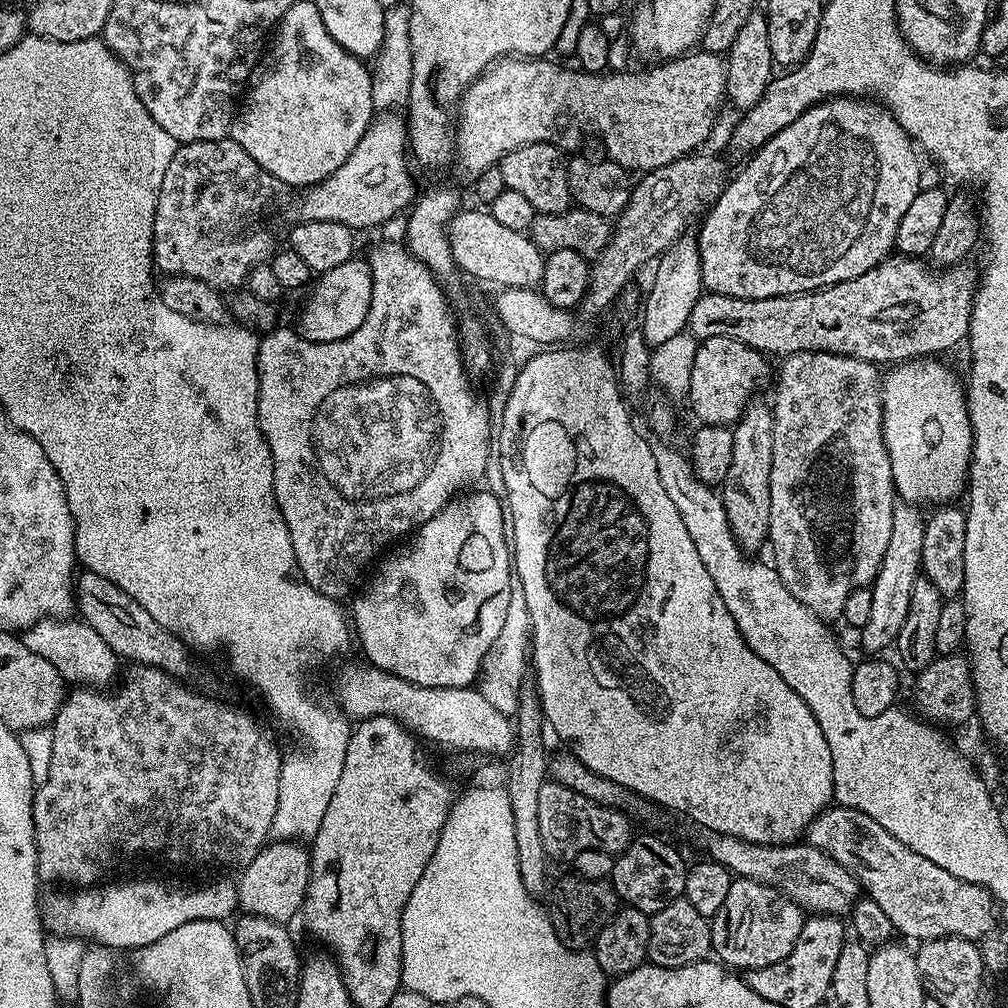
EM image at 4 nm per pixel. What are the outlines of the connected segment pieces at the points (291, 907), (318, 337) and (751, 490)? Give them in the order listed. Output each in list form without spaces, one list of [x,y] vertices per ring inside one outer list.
[[[276,840],[265,843],[260,853],[250,863],[244,865],[239,873],[236,893],[240,899],[239,907],[247,915],[261,916],[285,926],[301,915],[310,882],[312,857],[303,843],[294,840]]]
[[[353,258],[342,262],[342,266],[334,266],[334,270],[319,273],[307,293],[308,301],[300,312],[300,335],[310,342],[338,342],[338,338],[354,334],[370,310],[371,293],[372,275],[367,259]]]
[[[759,398],[753,399],[744,408],[744,412],[732,428],[734,438],[734,451],[730,457],[730,470],[726,470],[726,478],[718,495],[724,501],[726,518],[738,546],[745,553],[756,554],[760,547],[765,547],[768,539],[768,527],[770,526],[770,462],[774,454],[774,418],[772,417],[772,405],[763,404]]]

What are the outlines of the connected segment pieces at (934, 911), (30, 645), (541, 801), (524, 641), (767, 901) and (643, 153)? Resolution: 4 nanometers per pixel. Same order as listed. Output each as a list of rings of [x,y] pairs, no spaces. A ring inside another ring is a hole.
[[[825,808],[810,822],[806,840],[842,865],[860,885],[863,895],[882,908],[895,931],[915,942],[943,936],[961,936],[978,942],[997,927],[998,912],[986,889],[962,882],[954,878],[954,874],[946,874],[942,866],[934,866],[930,858],[914,854],[910,846],[898,842],[890,830],[882,830],[882,826],[862,814],[862,810]]]
[[[79,618],[39,620],[34,626],[23,629],[22,639],[26,650],[34,650],[34,654],[46,658],[46,662],[50,662],[50,666],[58,670],[60,677],[72,686],[104,690],[117,679],[121,671],[121,657],[114,650],[110,650],[110,646],[106,646],[103,638],[89,624]],[[112,679],[114,680],[111,682]]]
[[[546,782],[538,794],[538,830],[548,855],[552,858],[575,858],[582,850],[619,854],[634,839],[631,822],[633,823],[625,813],[595,804],[590,798],[555,782]]]
[[[515,570],[510,574],[510,606],[506,609],[506,622],[502,622],[502,631],[494,638],[494,646],[486,654],[480,667],[478,687],[482,695],[503,716],[515,717],[520,705],[520,690],[525,683],[524,666],[529,665],[530,633],[532,623],[526,610],[526,594],[522,591],[522,578],[518,578]]]
[[[733,879],[722,901],[722,910],[710,920],[715,959],[720,959],[717,961],[721,965],[732,970],[774,966],[774,962],[782,962],[782,958],[794,950],[794,942],[798,942],[798,934],[802,934],[805,919],[804,909],[777,888],[753,880]]]
[[[692,50],[682,56],[677,56],[671,60],[657,63],[657,68],[652,68],[649,72],[611,72],[607,74],[597,74],[577,70],[575,67],[560,69],[558,65],[551,64],[548,58],[501,58],[489,68],[480,73],[480,77],[464,91],[464,98],[458,108],[458,160],[468,164],[469,177],[475,178],[482,174],[482,170],[494,168],[499,165],[506,154],[518,150],[527,144],[553,144],[556,148],[567,150],[576,148],[584,140],[584,132],[593,132],[598,139],[604,143],[604,152],[620,168],[629,168],[635,174],[643,174],[650,170],[658,170],[658,166],[666,166],[683,156],[693,155],[696,148],[712,132],[712,127],[716,124],[716,111],[726,100],[724,87],[726,86],[726,74],[728,73],[725,61],[717,53],[703,50]]]

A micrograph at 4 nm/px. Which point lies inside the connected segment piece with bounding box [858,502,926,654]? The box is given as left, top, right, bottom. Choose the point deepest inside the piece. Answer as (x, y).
(890, 590)

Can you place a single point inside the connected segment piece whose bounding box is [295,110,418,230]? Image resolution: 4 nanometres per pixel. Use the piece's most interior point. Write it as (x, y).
(373, 185)

